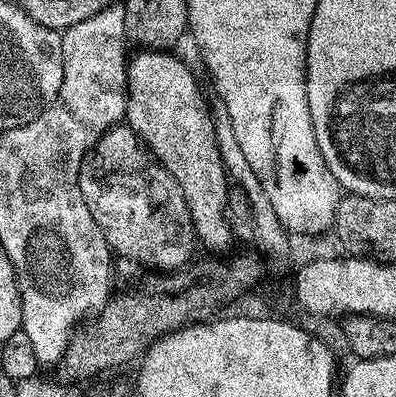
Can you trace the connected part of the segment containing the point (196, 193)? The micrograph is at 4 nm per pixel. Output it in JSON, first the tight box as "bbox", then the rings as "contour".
{"bbox":[125,50,232,252],"contour":[[[164,50],[137,51],[139,54],[126,63],[126,117],[125,125],[129,126],[151,154],[162,163],[163,168],[180,184],[184,192],[184,204],[188,204],[190,225],[194,228],[194,237],[199,243],[207,246],[207,251],[222,252],[232,241],[229,220],[226,215],[226,193],[228,179],[221,162],[220,150],[217,148],[216,134],[213,132],[213,118],[208,98],[202,95],[194,74],[177,58],[177,53]]]}

